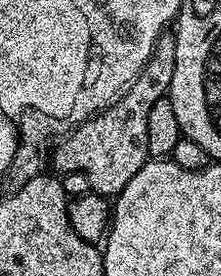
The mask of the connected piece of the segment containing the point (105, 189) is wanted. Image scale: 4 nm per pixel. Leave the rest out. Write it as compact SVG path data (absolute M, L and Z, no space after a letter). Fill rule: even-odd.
M171 33L160 35L158 44L142 72L132 81L132 87L108 110L94 118L87 118L80 126L55 143L50 154L50 166L61 175L82 172L90 180L97 194L115 196L130 184L130 179L149 161L146 140L146 119L150 108L158 104L172 89L174 64L176 63L176 39Z

